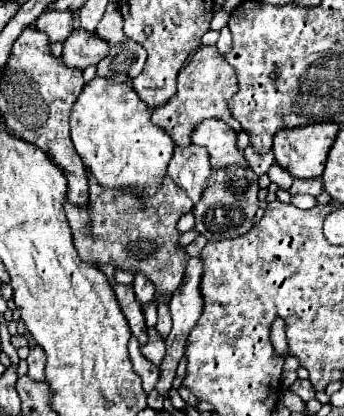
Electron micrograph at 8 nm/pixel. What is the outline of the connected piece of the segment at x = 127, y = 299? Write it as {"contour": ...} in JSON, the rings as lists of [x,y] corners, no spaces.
{"contour":[[[115,284],[113,286],[115,290],[115,296],[117,296],[117,302],[131,326],[131,332],[133,336],[139,340],[139,344],[145,344],[147,342],[147,326],[145,326],[145,316],[143,316],[143,310],[141,306],[137,304],[135,300],[135,294],[133,294],[133,288],[131,286],[123,286],[123,284]]]}

